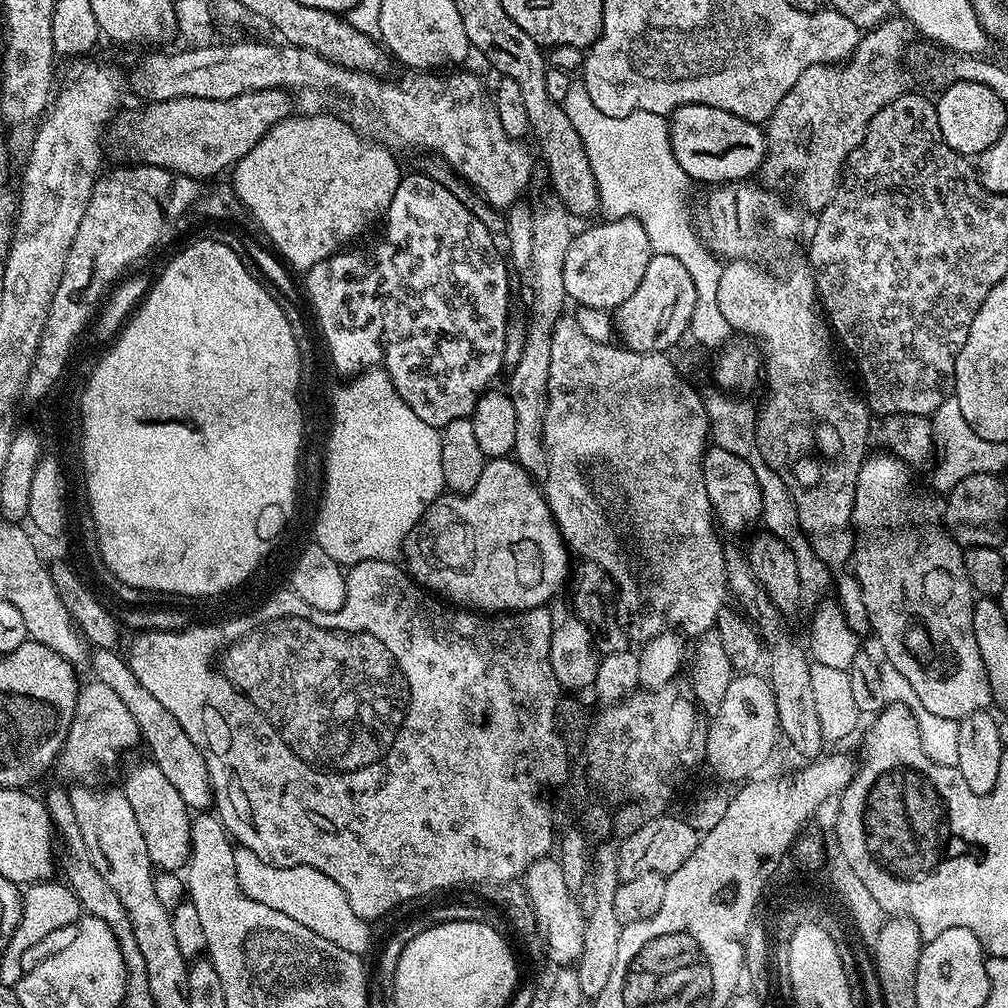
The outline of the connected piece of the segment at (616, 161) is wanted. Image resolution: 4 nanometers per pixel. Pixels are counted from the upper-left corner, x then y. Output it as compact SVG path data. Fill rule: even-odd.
M573 82L566 98L562 102L566 110L566 118L578 132L578 138L584 143L586 158L590 162L590 170L594 174L594 182L598 186L600 208L608 211L612 218L622 216L642 217L644 232L652 238L653 253L668 255L676 252L677 256L704 256L704 268L716 268L717 253L696 233L692 225L692 216L688 213L688 175L678 166L678 158L672 153L672 143L668 137L668 120L658 112L631 112L629 116L611 116L602 114L594 102L590 102L590 94L583 83Z

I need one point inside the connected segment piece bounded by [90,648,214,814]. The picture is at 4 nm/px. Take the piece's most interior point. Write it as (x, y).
(182, 764)

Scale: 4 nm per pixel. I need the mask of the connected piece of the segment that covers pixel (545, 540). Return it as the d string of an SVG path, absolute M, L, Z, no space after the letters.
M492 458L487 461L482 470L482 478L478 478L478 486L464 494L444 494L439 500L435 500L429 506L420 521L412 528L412 533L404 540L402 556L408 559L406 563L407 571L413 580L419 582L425 589L433 593L441 594L445 592L449 596L447 599L453 605L463 606L468 610L483 610L485 613L492 614L497 610L527 610L547 605L548 599L559 590L560 587L567 585L570 580L570 564L568 568L568 556L570 549L560 534L560 528L556 525L556 520L552 517L552 511L548 509L548 502L545 493L535 484L533 473L527 472L521 464L517 464L512 458Z

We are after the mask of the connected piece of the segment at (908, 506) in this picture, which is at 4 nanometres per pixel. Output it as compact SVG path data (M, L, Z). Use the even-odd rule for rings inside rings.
M887 451L869 455L865 459L864 465L860 467L858 482L856 483L856 493L854 494L854 506L852 507L852 527L856 533L856 546L854 549L854 575L856 581L862 586L862 598L866 602L866 614L871 631L876 631L876 640L880 643L880 648L884 651L883 659L910 682L910 690L918 694L918 702L930 710L941 722L958 722L964 716L969 716L975 712L987 709L992 704L992 695L988 686L988 679L982 666L982 654L978 654L978 642L974 642L974 618L972 617L972 606L974 603L974 593L972 583L966 574L964 565L964 553L961 545L956 543L956 539L948 533L944 522L944 504L936 501L932 496L923 496L916 492L912 485L912 476L909 465L905 464L899 456L889 454Z

